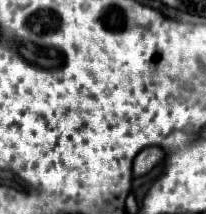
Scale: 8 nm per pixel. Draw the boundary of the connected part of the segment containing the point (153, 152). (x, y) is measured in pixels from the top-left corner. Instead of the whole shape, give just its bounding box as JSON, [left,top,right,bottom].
[133,146,165,176]

